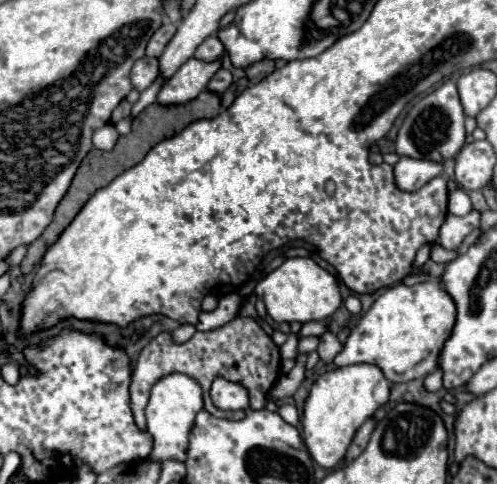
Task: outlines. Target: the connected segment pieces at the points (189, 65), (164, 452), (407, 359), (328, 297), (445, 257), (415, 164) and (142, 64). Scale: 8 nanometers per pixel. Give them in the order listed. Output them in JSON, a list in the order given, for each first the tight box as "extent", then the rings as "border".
[{"extent":[159,57,223,105],"border":[[[191,57],[159,91],[159,103],[161,105],[173,105],[173,103],[187,103],[195,99],[209,83],[209,79],[221,69],[223,59],[213,61],[199,61]]]},{"extent":[145,373,203,463],"border":[[[171,373],[161,377],[153,389],[151,397],[145,407],[147,415],[147,431],[153,437],[153,449],[145,461],[163,463],[167,459],[185,461],[187,445],[189,445],[189,431],[193,427],[195,415],[203,409],[203,393],[197,381],[183,373]]]},{"extent":[335,281,455,383],"border":[[[421,281],[413,287],[401,283],[393,285],[385,289],[373,307],[361,317],[343,345],[343,351],[335,357],[335,365],[347,367],[355,363],[373,363],[391,383],[427,377],[439,369],[439,355],[453,333],[455,319],[455,301],[439,281]]]},{"extent":[255,257,341,323],"border":[[[307,257],[287,259],[281,267],[277,267],[273,273],[269,273],[263,281],[257,283],[255,295],[263,299],[267,313],[277,323],[293,323],[293,321],[307,323],[327,319],[341,305],[341,293],[335,277]]]},{"extent":[431,245,457,263],"border":[[[435,245],[433,249],[431,249],[431,259],[435,261],[435,263],[449,263],[449,261],[453,261],[457,257],[457,251],[447,251],[447,249],[443,249],[441,245]]]},{"extent":[393,157,443,191],"border":[[[401,157],[395,163],[393,173],[395,173],[395,185],[401,191],[417,191],[431,179],[439,177],[443,173],[443,165],[433,161],[417,161],[411,157]]]},{"extent":[131,57,159,91],"border":[[[141,57],[131,69],[131,83],[137,91],[145,91],[159,77],[159,61],[155,57]]]}]

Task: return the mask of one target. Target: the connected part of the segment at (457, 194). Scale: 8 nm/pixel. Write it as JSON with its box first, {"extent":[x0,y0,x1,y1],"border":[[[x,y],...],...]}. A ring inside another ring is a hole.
{"extent":[449,189,473,215],"border":[[[455,189],[451,195],[449,195],[449,213],[453,215],[465,215],[473,209],[467,193],[463,189]]]}

